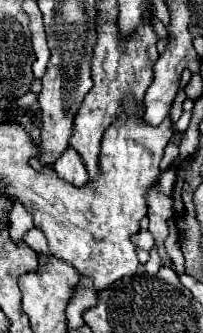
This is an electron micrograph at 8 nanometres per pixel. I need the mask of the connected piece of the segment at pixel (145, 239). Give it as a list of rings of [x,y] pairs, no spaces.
[[[141,230],[141,232],[137,232],[135,236],[131,236],[131,240],[133,240],[133,244],[137,246],[137,248],[141,248],[141,250],[151,250],[153,248],[153,236],[147,232],[147,230]]]

